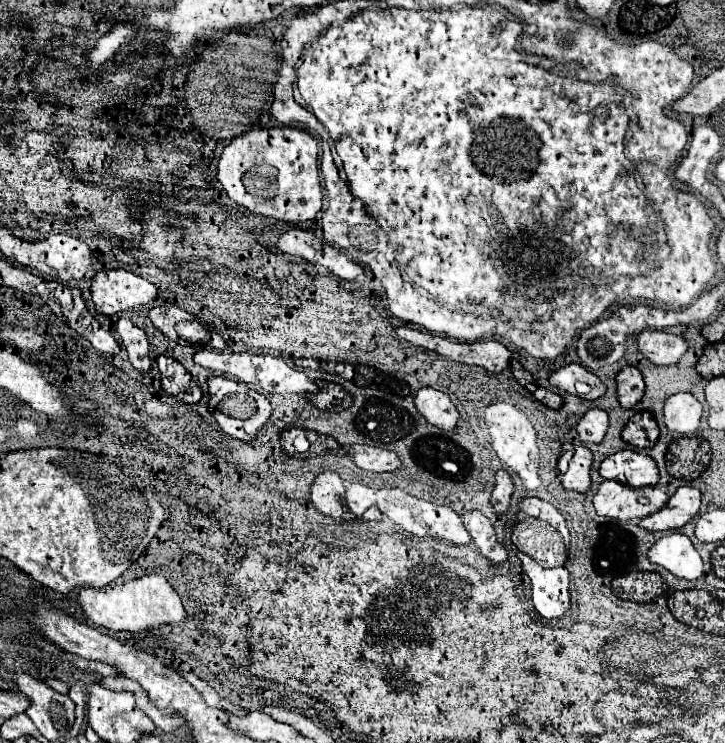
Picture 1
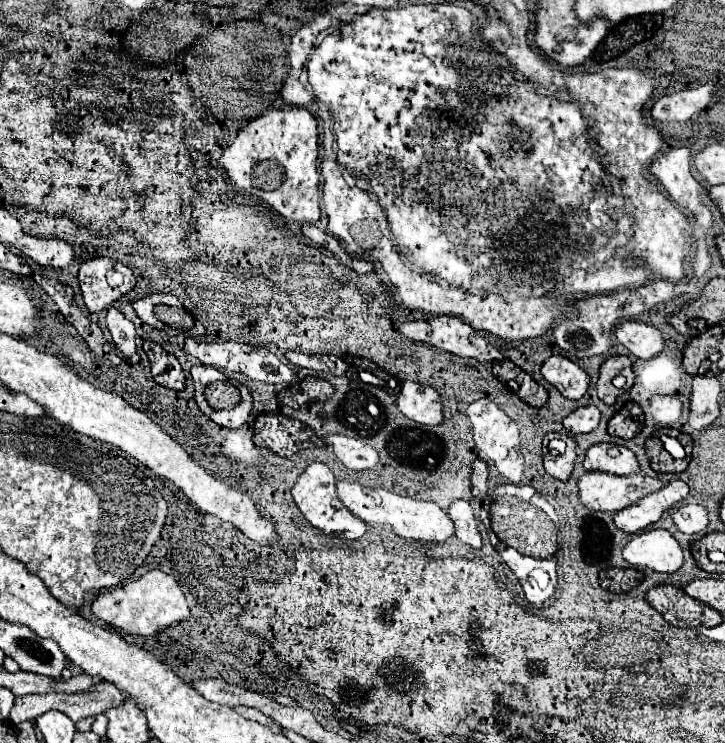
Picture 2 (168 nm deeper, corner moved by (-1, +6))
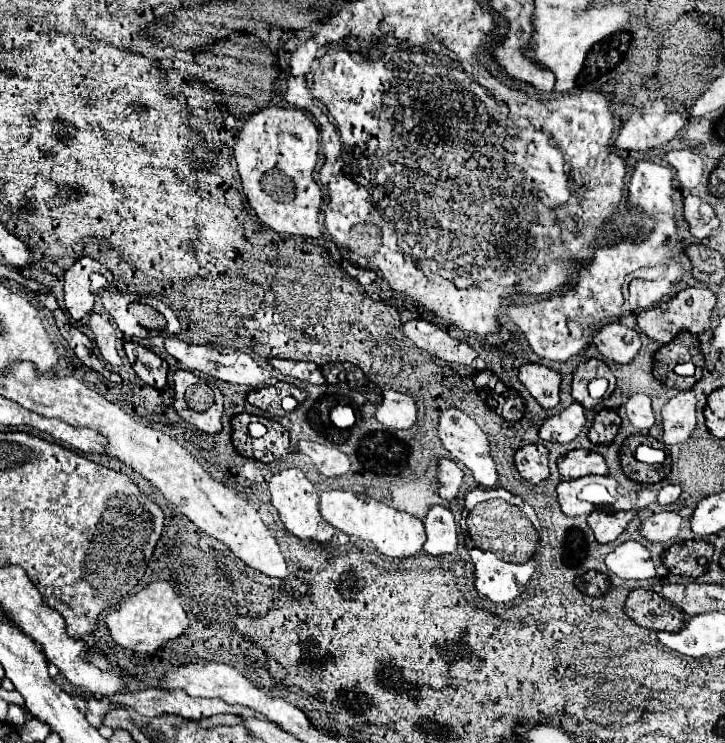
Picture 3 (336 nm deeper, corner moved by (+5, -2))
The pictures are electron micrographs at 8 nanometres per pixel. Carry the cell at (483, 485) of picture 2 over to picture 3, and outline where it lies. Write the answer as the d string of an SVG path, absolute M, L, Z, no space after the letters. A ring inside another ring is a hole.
M440 459L438 461L438 477L440 477L440 489L438 495L446 501L454 501L460 485L462 485L462 469L450 461L450 459Z

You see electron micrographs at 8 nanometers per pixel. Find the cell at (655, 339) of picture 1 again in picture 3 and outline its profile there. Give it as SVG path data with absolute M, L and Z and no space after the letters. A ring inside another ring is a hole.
M622 323L602 325L600 331L594 335L592 343L602 353L602 357L616 363L630 363L642 347L640 335Z

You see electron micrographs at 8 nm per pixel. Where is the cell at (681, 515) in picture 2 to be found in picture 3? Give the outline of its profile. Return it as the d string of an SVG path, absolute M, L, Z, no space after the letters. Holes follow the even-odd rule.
M660 511L648 519L642 521L638 527L638 533L652 541L652 543L668 543L678 535L678 529L682 525L682 517L674 511Z

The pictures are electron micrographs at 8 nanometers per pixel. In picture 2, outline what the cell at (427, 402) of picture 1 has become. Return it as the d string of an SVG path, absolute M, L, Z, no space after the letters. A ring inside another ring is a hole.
M406 381L396 403L408 419L414 419L418 423L440 425L444 421L442 397L430 385L420 385L416 381Z

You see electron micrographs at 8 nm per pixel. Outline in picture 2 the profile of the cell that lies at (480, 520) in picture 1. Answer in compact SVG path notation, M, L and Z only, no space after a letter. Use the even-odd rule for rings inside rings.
M454 501L448 509L448 515L452 517L456 525L456 537L464 543L468 543L474 549L482 547L482 535L480 535L480 519L474 515L474 509L468 501Z

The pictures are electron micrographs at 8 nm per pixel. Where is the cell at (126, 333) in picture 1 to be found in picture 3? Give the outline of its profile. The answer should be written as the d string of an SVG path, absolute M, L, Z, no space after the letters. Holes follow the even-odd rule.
M92 313L90 315L90 329L94 333L94 339L96 339L96 345L104 357L106 363L110 363L112 366L122 365L122 359L116 351L116 329L114 325L104 317L104 315L98 315L98 313Z

